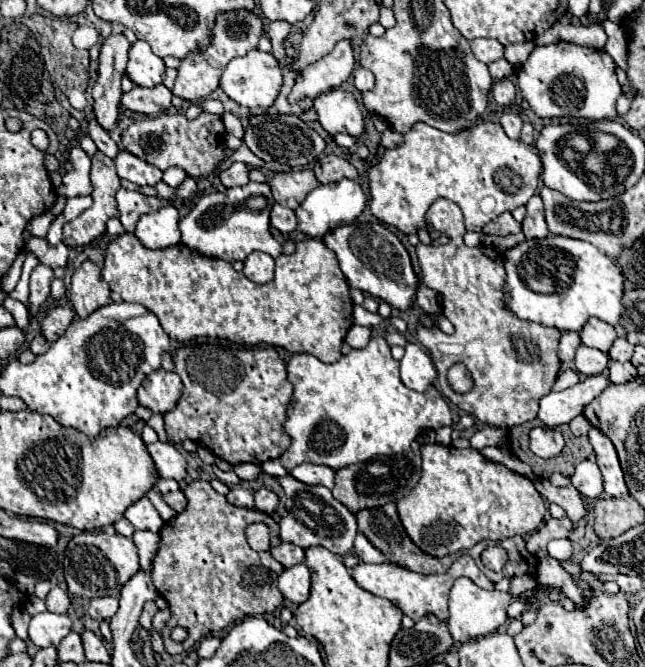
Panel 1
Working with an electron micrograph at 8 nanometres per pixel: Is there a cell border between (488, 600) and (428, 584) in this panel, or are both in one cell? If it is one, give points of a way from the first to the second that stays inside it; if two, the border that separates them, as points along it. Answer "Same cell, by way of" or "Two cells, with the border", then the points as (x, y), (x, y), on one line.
Two cells, with the border (447, 622), (450, 590), (453, 583), (459, 577), (468, 577), (480, 588), (494, 590)

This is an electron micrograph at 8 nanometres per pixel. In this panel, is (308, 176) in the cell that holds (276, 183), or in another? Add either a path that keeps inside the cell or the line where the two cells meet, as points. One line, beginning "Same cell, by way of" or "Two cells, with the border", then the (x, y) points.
Same cell, by way of (301, 187)

